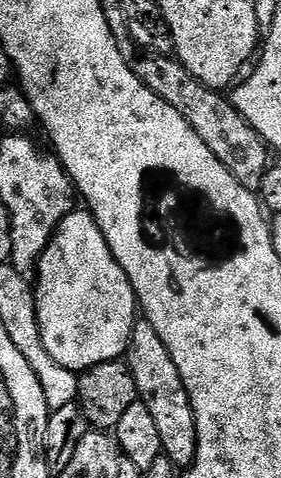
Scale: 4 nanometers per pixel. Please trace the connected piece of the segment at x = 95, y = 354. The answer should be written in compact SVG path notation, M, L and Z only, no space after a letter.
M75 209L64 217L62 226L50 238L46 252L36 264L36 275L39 275L38 288L34 291L32 302L38 311L44 347L54 361L64 369L81 373L101 363L121 360L129 352L130 338L140 315L140 304L134 295L130 278L116 261L104 233L89 210Z

